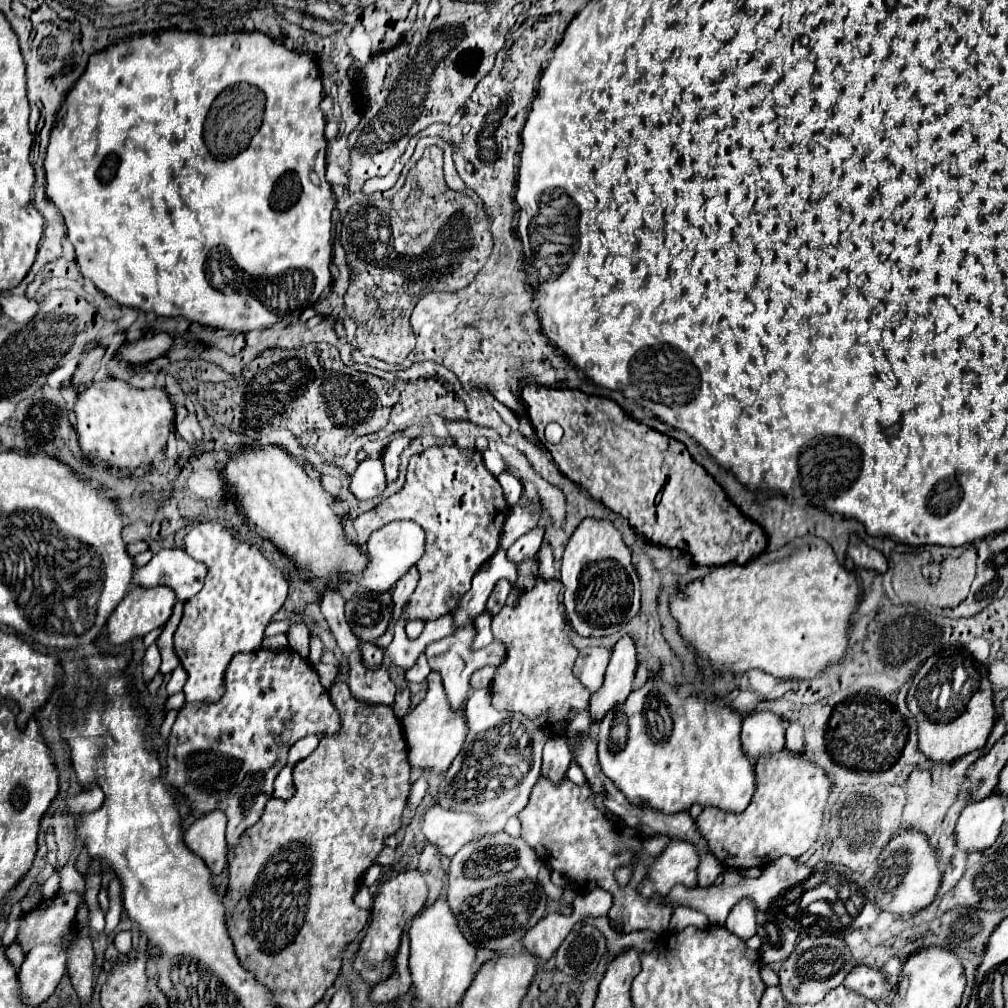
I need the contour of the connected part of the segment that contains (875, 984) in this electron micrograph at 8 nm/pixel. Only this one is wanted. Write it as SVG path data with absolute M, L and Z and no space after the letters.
M857 965L849 971L843 983L847 989L871 999L871 1001L887 1001L889 999L889 985L879 969L871 969L867 965Z

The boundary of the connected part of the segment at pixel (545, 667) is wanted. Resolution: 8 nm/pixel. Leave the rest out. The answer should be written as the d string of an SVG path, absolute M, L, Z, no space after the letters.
M537 579L535 587L527 589L513 607L505 605L493 619L493 637L499 639L507 649L505 661L497 667L495 677L491 681L491 699L495 709L497 709L497 679L541 679L549 683L543 685L545 687L543 695L527 695L533 711L531 715L525 717L537 723L535 725L537 729L543 729L551 735L557 735L557 731L565 731L571 717L589 707L591 693L585 689L585 685L581 685L575 679L571 671L579 651L571 645L571 639L567 635L567 625L561 607L561 581Z

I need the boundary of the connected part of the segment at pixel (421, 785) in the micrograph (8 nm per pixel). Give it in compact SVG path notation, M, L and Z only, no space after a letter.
M423 771L421 779L419 779L417 783L413 783L413 787L411 787L411 795L409 795L409 799L407 799L407 805L409 805L411 809L417 809L419 803L423 801L423 797L425 797L425 791L427 791L427 779L425 779L425 773L427 773L427 771Z

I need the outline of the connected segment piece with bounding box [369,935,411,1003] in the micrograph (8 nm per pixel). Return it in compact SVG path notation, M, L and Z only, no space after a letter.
M403 935L401 947L399 947L397 957L395 957L395 971L393 971L393 975L371 989L369 1001L371 1003L389 1003L389 1001L395 1001L397 997L405 995L409 991L409 987L411 987L409 943L407 943L407 935Z

